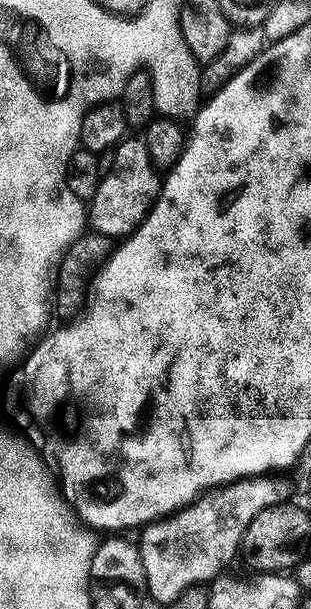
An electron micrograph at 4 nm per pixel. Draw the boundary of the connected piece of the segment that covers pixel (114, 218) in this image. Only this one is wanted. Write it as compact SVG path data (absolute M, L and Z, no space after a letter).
M125 137L116 147L114 166L105 178L100 179L98 192L94 192L86 206L86 218L91 229L113 240L123 240L139 228L144 217L152 211L162 185L161 171L150 160L143 137L132 137Z

